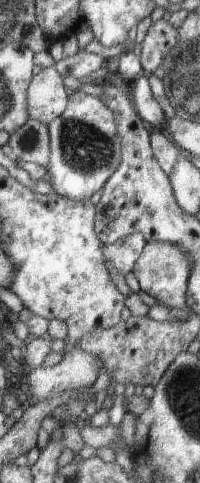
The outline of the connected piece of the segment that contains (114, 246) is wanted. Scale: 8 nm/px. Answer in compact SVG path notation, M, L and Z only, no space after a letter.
M132 233L127 237L109 245L103 245L103 255L105 262L126 276L128 272L133 272L134 265L146 244L142 233Z

